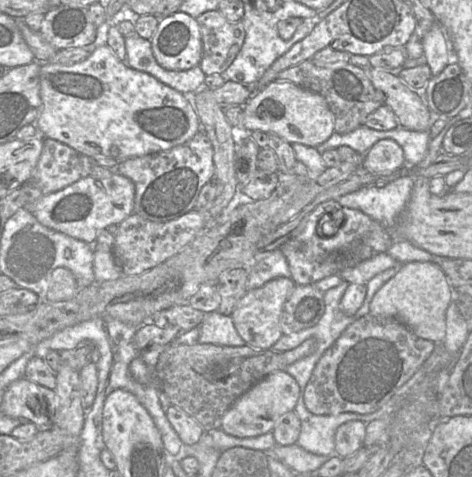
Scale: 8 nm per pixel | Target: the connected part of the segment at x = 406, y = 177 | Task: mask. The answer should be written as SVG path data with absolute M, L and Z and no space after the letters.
M407 173L382 187L363 187L357 191L340 196L336 201L342 207L360 210L372 219L380 222L383 226L393 229L398 225L400 216L410 201L415 177L413 173Z

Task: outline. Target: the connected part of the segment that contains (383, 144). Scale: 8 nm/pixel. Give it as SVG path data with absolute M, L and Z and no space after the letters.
M393 139L377 141L363 156L362 167L371 173L390 174L405 165L402 147Z

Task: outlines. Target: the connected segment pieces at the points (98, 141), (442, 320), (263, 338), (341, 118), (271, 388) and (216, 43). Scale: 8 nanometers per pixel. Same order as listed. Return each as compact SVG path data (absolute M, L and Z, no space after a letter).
M108 45L97 47L85 60L74 64L60 64L52 62L44 62L41 64L39 84L42 106L39 116L34 124L43 137L57 140L63 144L66 144L77 152L90 158L109 157L115 159L118 162L122 162L129 158L140 157L169 150L175 146L182 145L183 143L187 142L202 129L198 115L188 95L184 95L170 88L148 73L129 67L126 62L121 61L116 57Z
M412 261L400 265L398 273L375 293L370 313L397 318L416 336L437 344L445 338L446 310L451 301L450 282L439 265Z
M278 277L262 287L248 290L240 299L231 317L238 334L253 348L271 349L283 335L280 318L283 306L295 287L295 282L288 277Z
M309 59L284 69L277 75L276 80L293 82L324 97L334 115L334 132L339 134L349 133L363 125L364 119L370 113L385 104L385 95L374 87L369 78L368 69L349 62L338 62L328 67L318 67Z
M274 371L242 394L222 418L221 429L238 438L256 437L272 432L284 414L293 411L299 398L297 381L285 371Z
M218 10L196 18L202 39L199 67L205 75L222 74L234 61L245 40L241 22L228 21Z

